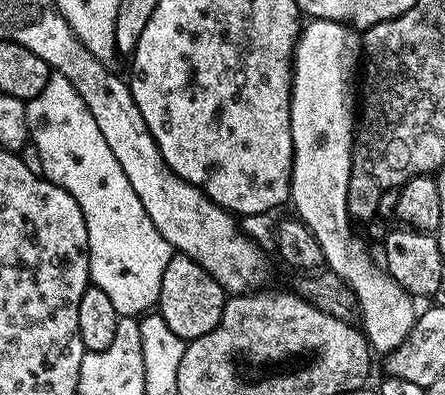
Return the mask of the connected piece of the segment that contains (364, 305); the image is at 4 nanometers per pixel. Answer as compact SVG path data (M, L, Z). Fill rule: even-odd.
M314 18L308 19L306 23L300 27L299 41L295 44L295 55L292 57L292 72L291 72L291 133L293 134L293 166L291 167L291 198L289 201L290 207L295 207L294 215L298 220L305 225L313 234L313 238L317 238L317 246L321 246L323 251L324 265L332 272L337 274L337 278L344 280L353 291L359 303L359 310L357 313L358 323L361 325L361 331L367 337L368 344L376 353L386 354L391 352L397 346L401 346L401 342L405 342L405 338L413 330L415 325L415 318L417 315L416 301L406 292L403 287L398 284L393 277L387 273L386 267L382 263L377 262L373 257L367 253L368 245L365 243L362 235L355 236L353 221L349 210L347 209L347 195L349 194L349 178L351 177L351 150L355 143L355 129L357 127L357 69L361 64L361 36L356 29L351 28L347 24L342 24L336 20L317 20Z

